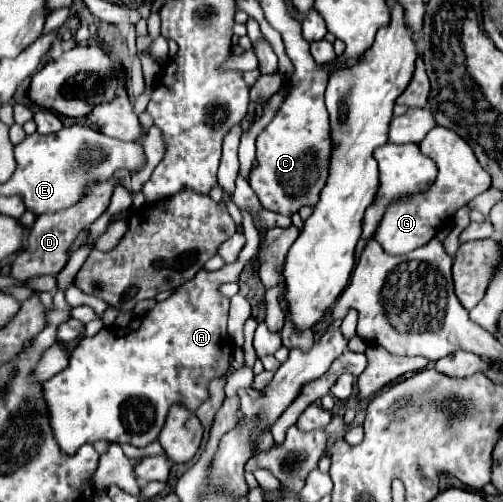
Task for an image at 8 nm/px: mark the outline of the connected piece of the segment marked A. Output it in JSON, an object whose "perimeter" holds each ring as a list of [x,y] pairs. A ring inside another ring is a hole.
{"perimeter":[[[242,212],[242,218],[246,246],[242,248],[240,260],[236,264],[226,264],[216,272],[208,272],[202,268],[190,282],[172,292],[166,300],[154,304],[152,310],[132,318],[126,328],[104,326],[94,338],[82,338],[70,356],[68,368],[42,382],[42,398],[46,402],[48,420],[60,452],[76,454],[82,444],[94,444],[98,440],[142,448],[156,440],[172,404],[180,402],[194,412],[208,398],[208,382],[216,376],[226,374],[234,346],[226,332],[230,300],[222,296],[218,288],[224,282],[236,282],[242,266],[260,250],[260,236],[252,218],[248,216],[248,212]]]}

